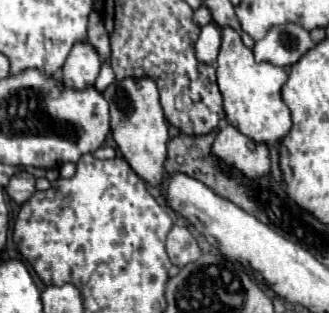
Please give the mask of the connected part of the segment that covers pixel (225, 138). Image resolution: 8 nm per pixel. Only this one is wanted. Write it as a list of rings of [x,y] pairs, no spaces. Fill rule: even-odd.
[[[230,123],[220,127],[212,143],[212,155],[224,165],[238,169],[248,179],[260,179],[270,173],[268,147],[248,139]]]

